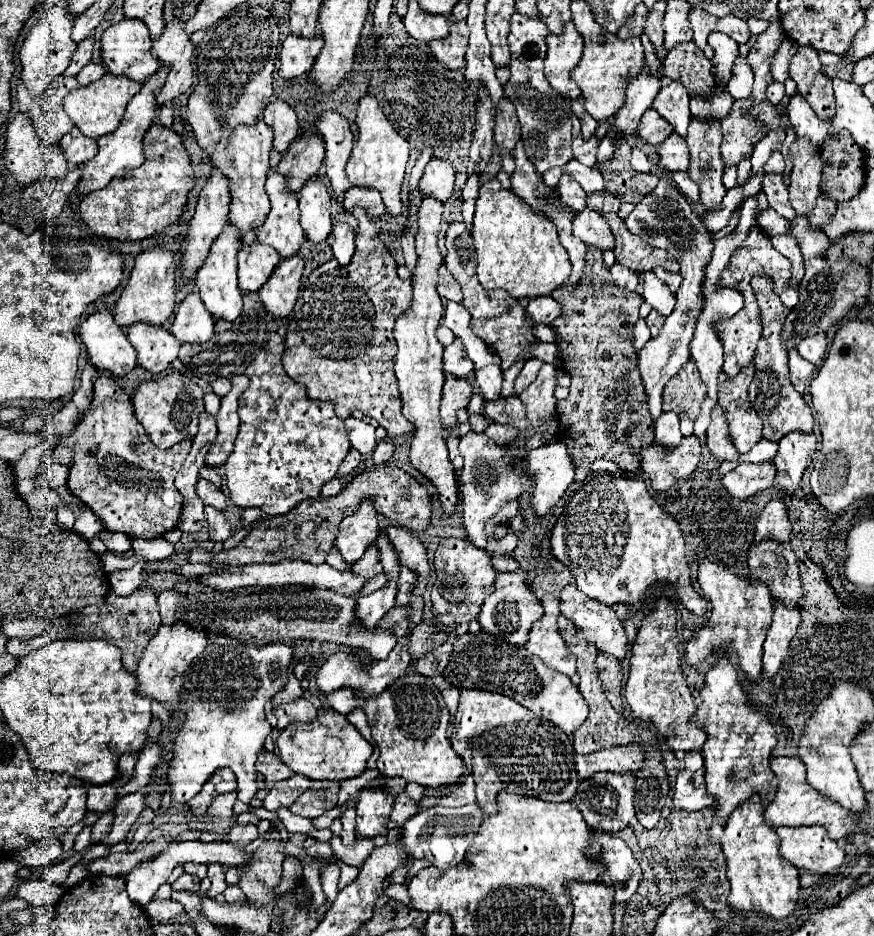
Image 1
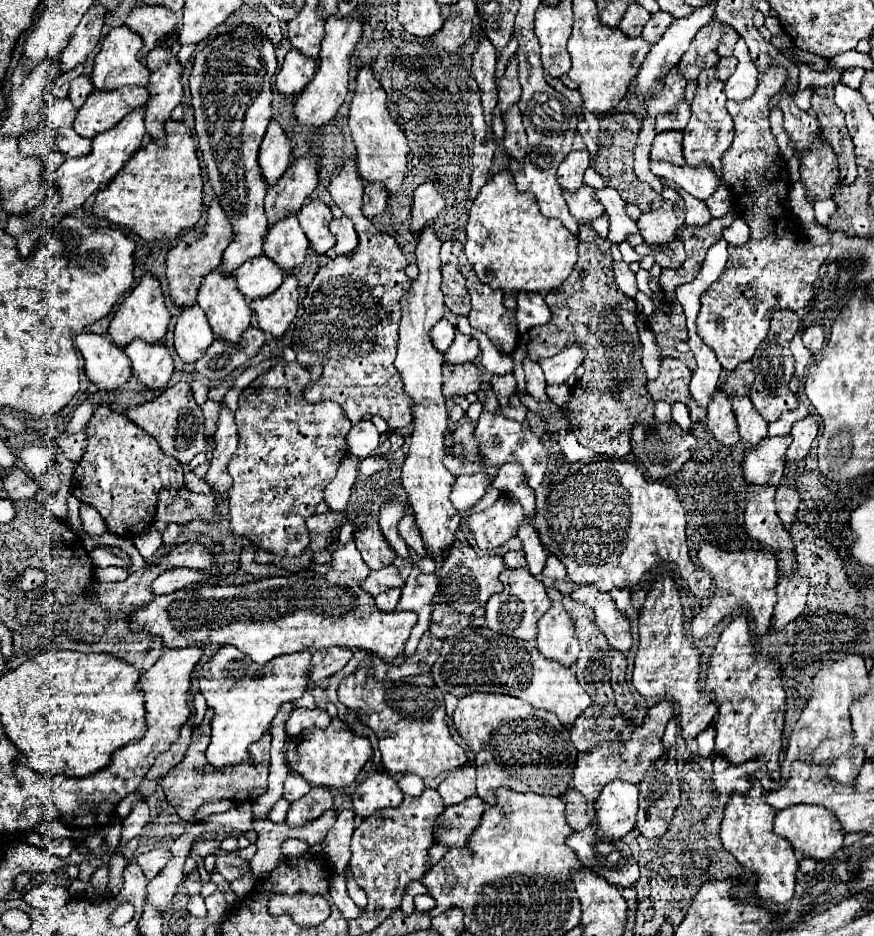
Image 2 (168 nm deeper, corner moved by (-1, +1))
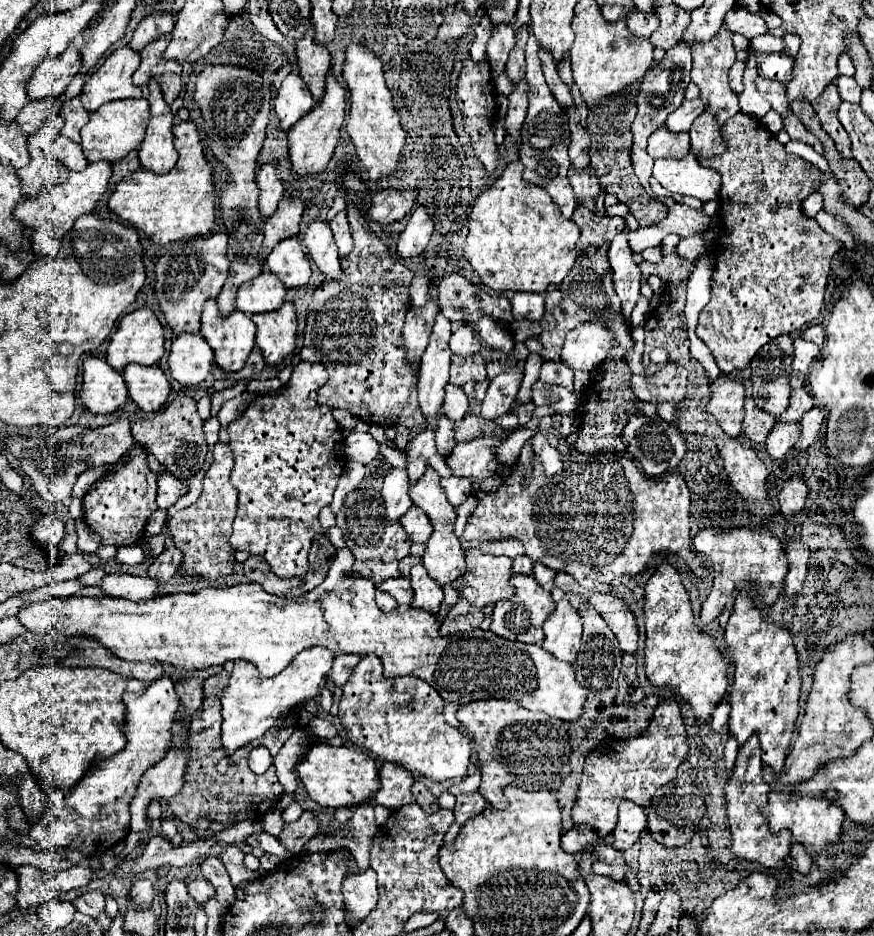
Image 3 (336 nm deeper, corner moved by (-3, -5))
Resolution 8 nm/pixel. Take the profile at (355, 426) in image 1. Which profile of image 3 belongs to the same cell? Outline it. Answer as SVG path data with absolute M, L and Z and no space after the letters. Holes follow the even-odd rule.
M351 431L345 437L345 455L349 461L359 461L359 463L367 465L377 459L379 443L371 437L371 433Z

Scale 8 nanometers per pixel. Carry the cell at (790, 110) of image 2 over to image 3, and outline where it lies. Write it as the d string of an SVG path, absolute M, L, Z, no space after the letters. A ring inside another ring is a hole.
M761 77L761 79L757 81L757 87L759 87L759 93L771 103L771 107L773 107L783 119L791 115L791 107L789 107L789 103L787 103L785 85L783 85L783 83Z

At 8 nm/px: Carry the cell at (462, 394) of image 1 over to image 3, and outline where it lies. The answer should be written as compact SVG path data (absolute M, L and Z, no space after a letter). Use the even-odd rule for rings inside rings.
M453 355L449 383L463 387L471 379L487 379L483 357L481 355L469 355L469 357Z

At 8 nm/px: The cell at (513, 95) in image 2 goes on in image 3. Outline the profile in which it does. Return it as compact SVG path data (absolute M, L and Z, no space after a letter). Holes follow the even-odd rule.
M521 27L521 31L515 35L517 43L509 55L509 61L505 65L505 71L507 71L507 77L513 81L513 85L517 85L521 79L525 79L525 43L527 43L527 27Z

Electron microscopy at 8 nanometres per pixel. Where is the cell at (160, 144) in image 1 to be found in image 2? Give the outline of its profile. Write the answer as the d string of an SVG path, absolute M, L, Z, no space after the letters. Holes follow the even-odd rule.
M167 121L167 147L155 147L153 141L125 163L121 173L107 189L97 193L93 213L115 225L135 231L139 237L155 242L177 237L183 229L197 225L203 209L203 181L197 153L193 151L191 129L181 121Z

